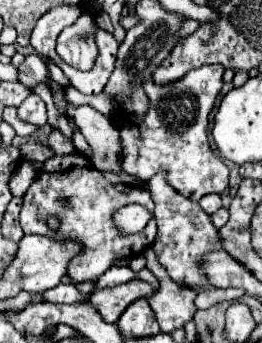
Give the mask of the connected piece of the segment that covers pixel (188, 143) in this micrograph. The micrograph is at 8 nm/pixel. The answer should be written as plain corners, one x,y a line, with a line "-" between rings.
212,64
200,66
168,86
156,86
152,78
144,78
144,92
150,98
146,118
136,118
124,112
116,112
114,116
124,144
124,170
128,174
136,174
148,182
156,170
168,168
170,184
192,202
198,202
210,192
226,192
228,168
218,156
214,156
208,142
208,114
224,86
222,74
224,68

